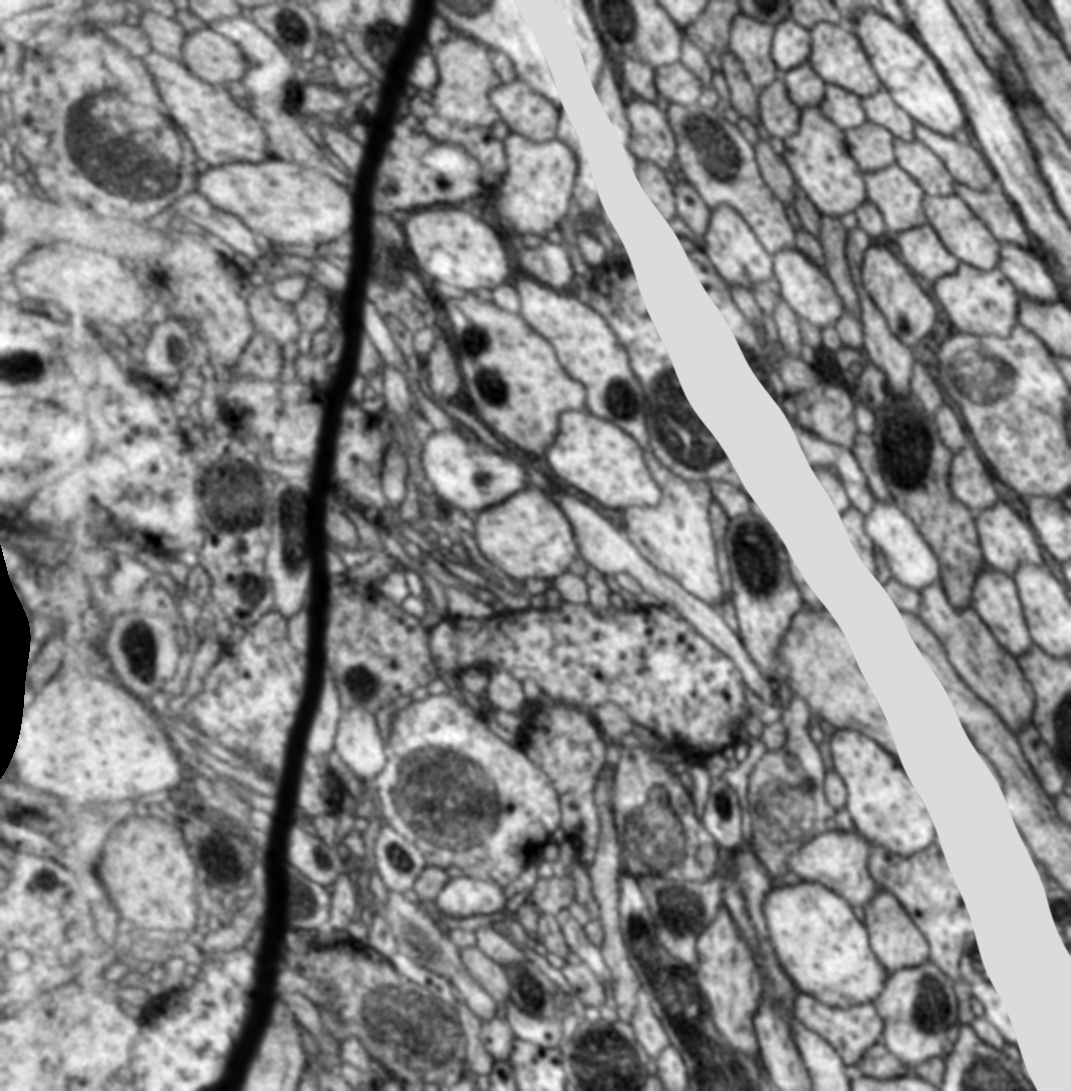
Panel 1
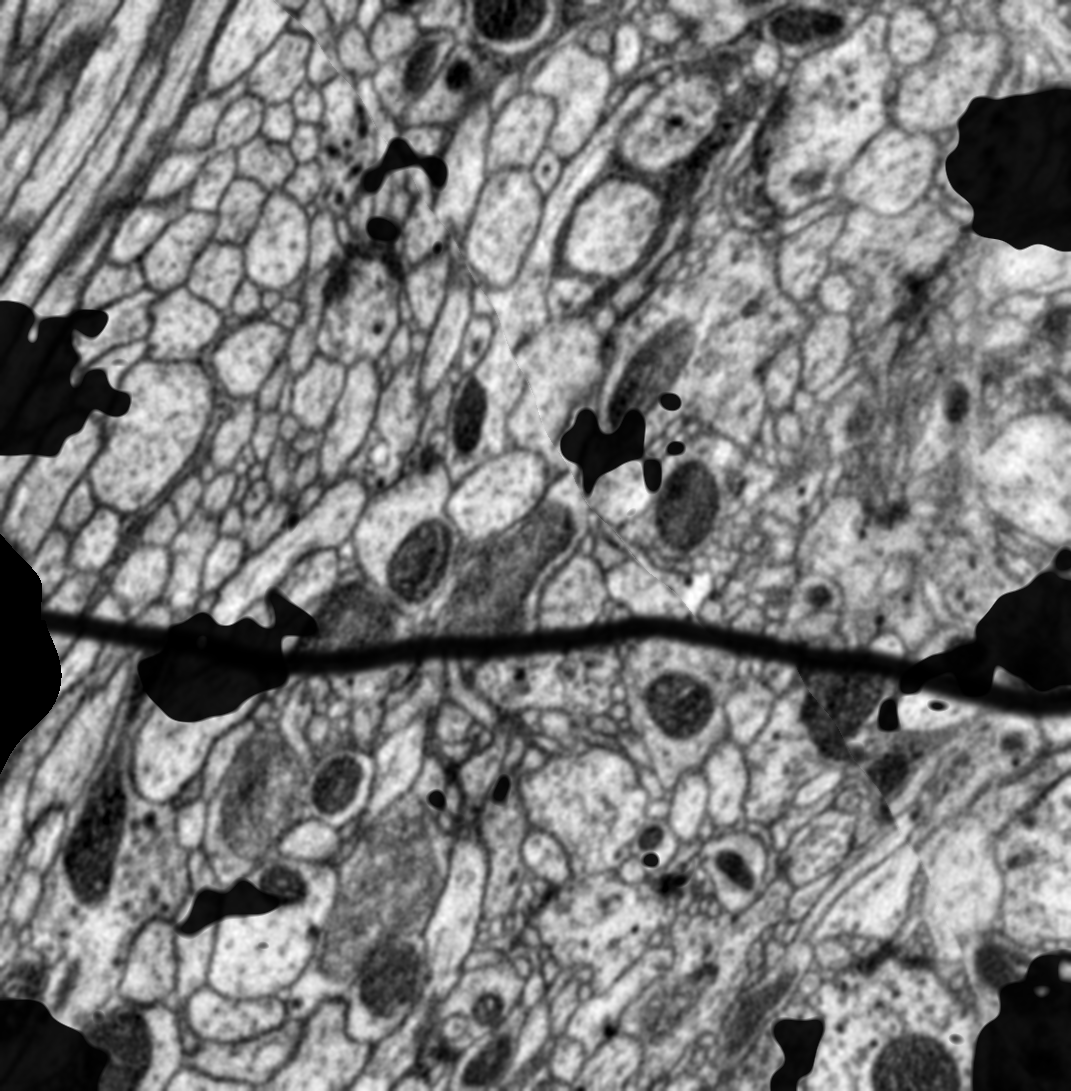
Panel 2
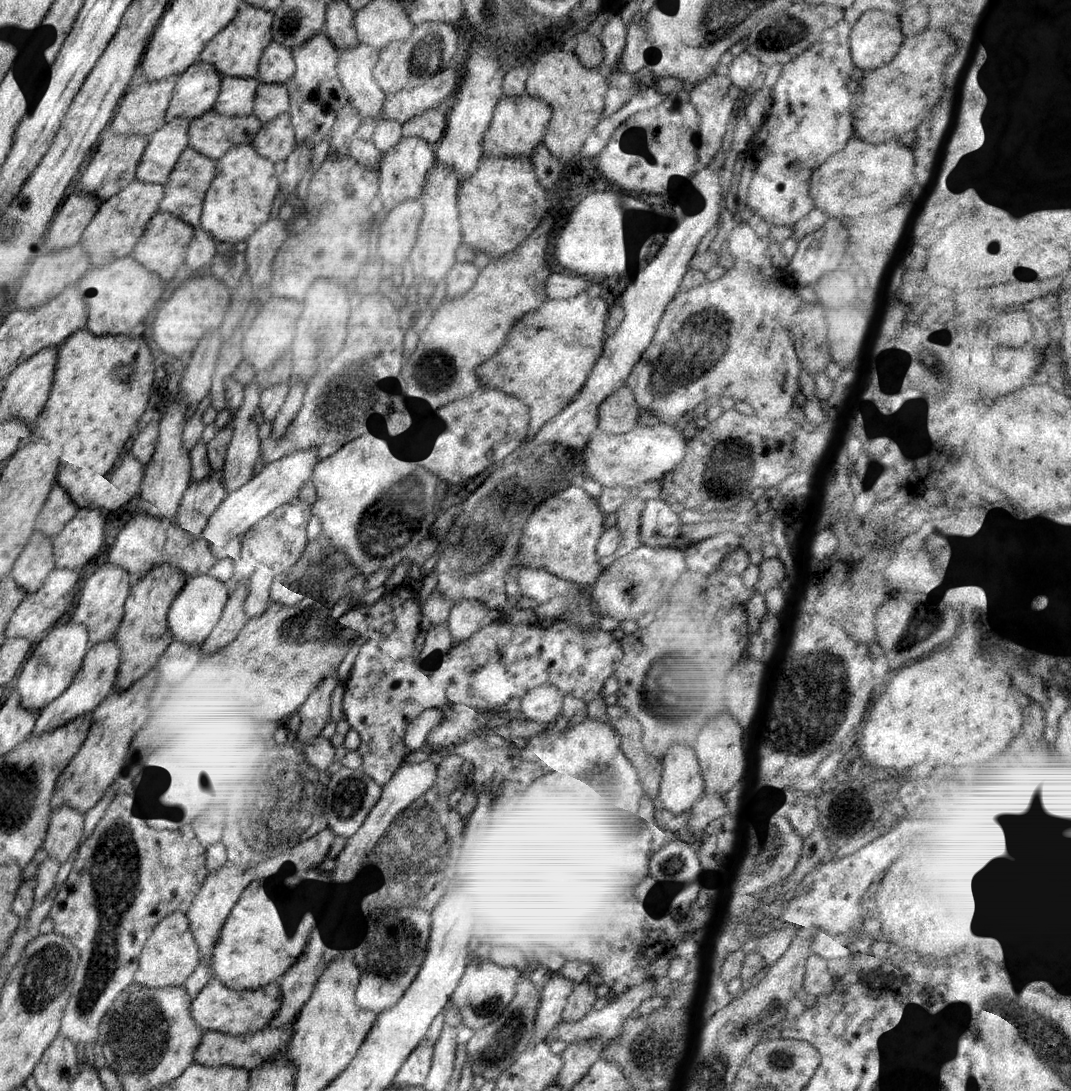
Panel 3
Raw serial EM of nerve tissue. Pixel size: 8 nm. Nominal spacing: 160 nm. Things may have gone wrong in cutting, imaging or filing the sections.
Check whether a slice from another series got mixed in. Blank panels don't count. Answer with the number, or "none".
none

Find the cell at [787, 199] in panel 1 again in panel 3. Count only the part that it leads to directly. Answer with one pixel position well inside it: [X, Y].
[264, 245]

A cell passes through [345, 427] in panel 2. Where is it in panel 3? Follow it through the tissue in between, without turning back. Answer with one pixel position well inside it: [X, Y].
[320, 334]

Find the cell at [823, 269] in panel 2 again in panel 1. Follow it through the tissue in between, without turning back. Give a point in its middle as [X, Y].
[195, 207]

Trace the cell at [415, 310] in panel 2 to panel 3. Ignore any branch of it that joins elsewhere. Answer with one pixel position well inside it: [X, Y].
[398, 233]

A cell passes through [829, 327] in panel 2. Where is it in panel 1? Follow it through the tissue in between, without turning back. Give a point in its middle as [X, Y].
[271, 317]

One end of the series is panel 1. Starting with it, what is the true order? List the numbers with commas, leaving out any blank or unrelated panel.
1, 3, 2

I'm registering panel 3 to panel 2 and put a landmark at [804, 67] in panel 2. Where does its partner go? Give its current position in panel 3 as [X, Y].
[786, 79]

